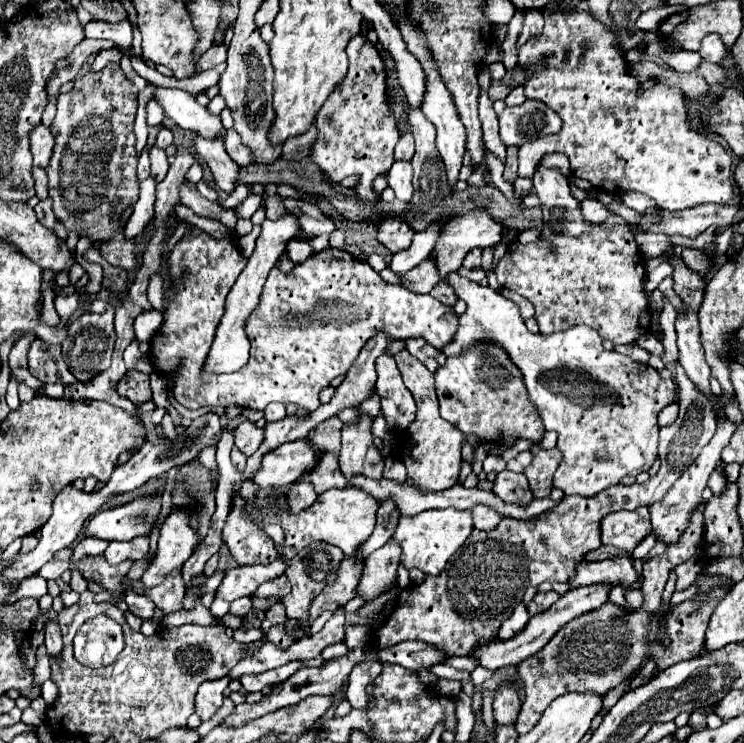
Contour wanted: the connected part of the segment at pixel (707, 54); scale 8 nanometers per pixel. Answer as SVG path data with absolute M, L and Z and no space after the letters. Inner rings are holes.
M708 34L708 36L702 40L700 56L702 56L706 62L722 64L722 60L726 58L726 54L728 54L728 48L722 44L720 36L716 36L716 34Z

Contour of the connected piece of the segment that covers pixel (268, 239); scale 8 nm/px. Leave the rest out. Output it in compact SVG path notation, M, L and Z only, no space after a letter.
M286 212L284 216L280 216L278 220L264 220L262 222L262 232L256 240L256 248L254 254L248 258L246 268L242 270L242 274L238 276L236 284L232 286L228 298L226 298L226 312L222 316L222 322L216 330L216 338L214 344L210 348L210 354L206 358L206 366L204 366L204 376L208 378L210 372L214 374L222 374L222 372L236 372L240 370L246 360L248 360L248 352L250 352L250 340L244 332L244 324L246 318L252 314L252 310L258 306L258 298L262 292L262 286L266 282L268 272L274 268L276 260L284 254L286 244L294 238L298 238L298 232L302 232L302 226L298 224L298 216L294 216L292 212Z

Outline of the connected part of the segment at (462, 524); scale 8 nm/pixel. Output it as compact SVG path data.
M442 508L442 510L424 510L418 516L402 516L400 524L394 532L394 540L402 546L400 564L408 570L418 568L424 574L440 574L446 568L448 558L460 548L462 542L470 536L474 528L472 512L456 510L456 508Z

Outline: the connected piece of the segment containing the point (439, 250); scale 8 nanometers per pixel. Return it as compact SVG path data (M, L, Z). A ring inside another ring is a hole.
M474 210L468 216L458 216L458 218L448 220L446 224L442 224L442 234L436 240L434 250L430 252L430 258L434 258L436 261L438 276L446 278L450 272L456 272L462 266L464 256L472 248L486 248L486 246L492 246L492 244L500 242L502 240L502 230L504 230L504 226L498 224L498 222L492 222L488 212L484 212L484 210Z

